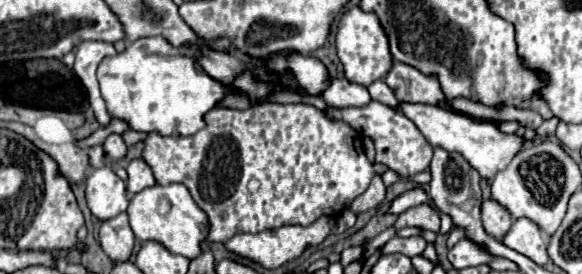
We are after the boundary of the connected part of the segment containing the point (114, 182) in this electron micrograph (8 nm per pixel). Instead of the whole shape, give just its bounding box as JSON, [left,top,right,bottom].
[86,166,128,218]

